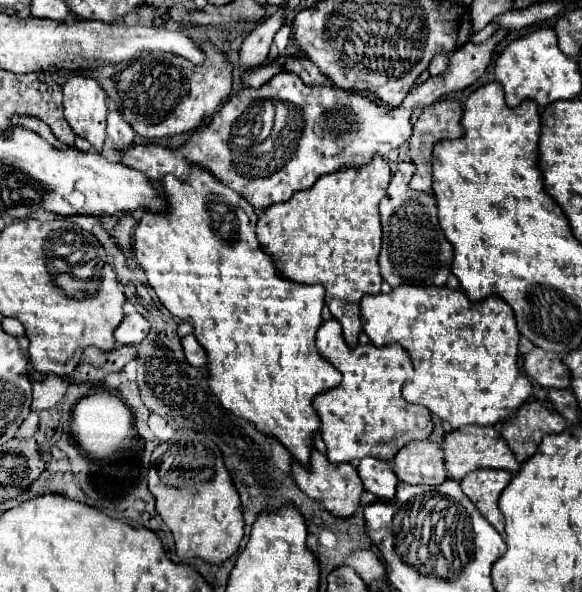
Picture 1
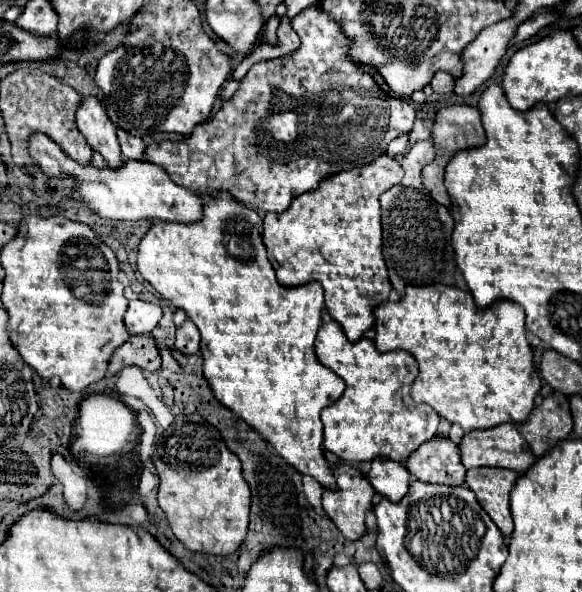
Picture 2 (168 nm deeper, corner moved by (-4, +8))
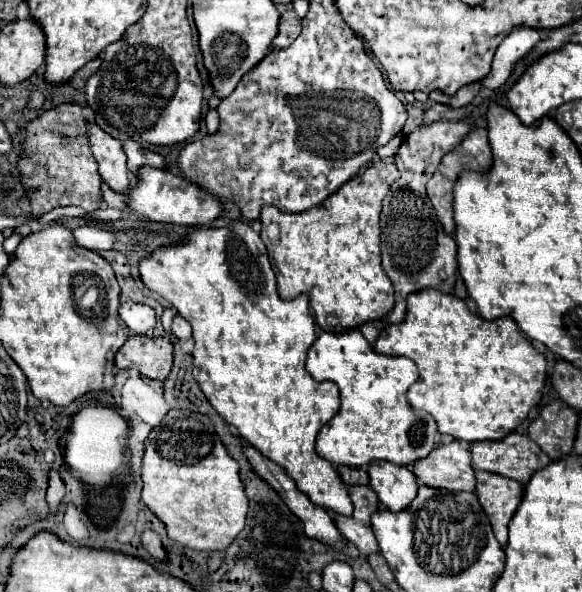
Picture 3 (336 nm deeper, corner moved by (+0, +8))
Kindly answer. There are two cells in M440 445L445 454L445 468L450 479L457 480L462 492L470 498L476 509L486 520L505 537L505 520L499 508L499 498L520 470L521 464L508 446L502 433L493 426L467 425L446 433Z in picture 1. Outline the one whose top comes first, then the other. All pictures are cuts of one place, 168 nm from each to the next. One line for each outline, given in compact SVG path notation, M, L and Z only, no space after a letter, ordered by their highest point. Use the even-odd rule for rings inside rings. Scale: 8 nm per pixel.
M467 425L458 430L446 433L440 445L445 454L445 468L450 479L457 480L458 483L470 474L480 469L504 470L516 475L521 464L516 461L515 455L508 446L508 441L504 439L502 433L493 426Z
M480 469L466 475L460 486L476 509L505 537L505 520L499 508L499 498L512 481L513 474L504 470Z

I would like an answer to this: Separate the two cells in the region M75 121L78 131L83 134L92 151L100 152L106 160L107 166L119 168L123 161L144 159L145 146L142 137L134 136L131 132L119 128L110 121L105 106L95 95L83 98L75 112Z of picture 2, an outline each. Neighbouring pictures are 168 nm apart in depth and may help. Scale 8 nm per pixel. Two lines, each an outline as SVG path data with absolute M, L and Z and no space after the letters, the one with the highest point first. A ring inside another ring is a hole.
M95 95L83 98L75 112L78 131L83 134L92 151L100 152L107 166L119 168L123 163L117 126L110 121L105 106Z
M117 127L117 138L121 146L121 158L123 161L144 159L145 146L142 137L134 136L131 132Z

